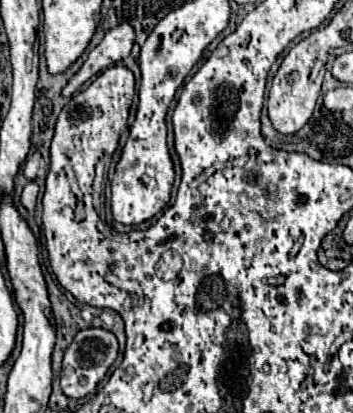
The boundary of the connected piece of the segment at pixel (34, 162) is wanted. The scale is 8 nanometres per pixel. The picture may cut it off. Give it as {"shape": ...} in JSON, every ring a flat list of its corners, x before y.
{"shape":[[34,152,34,154,28,156,28,160,26,160,24,176,26,176,28,180,34,180,34,178,36,178,36,172,38,172,38,166,40,166,40,152]]}

